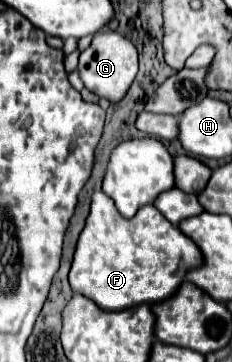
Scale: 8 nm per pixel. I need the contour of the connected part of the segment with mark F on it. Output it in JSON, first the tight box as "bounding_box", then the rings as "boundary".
{"bounding_box":[69,192,203,310],"boundary":[[[95,192],[91,214],[79,236],[69,284],[77,294],[89,296],[105,310],[125,310],[139,304],[157,304],[177,292],[185,274],[203,262],[197,244],[155,208],[141,208],[137,216],[123,218],[105,192]]]}

